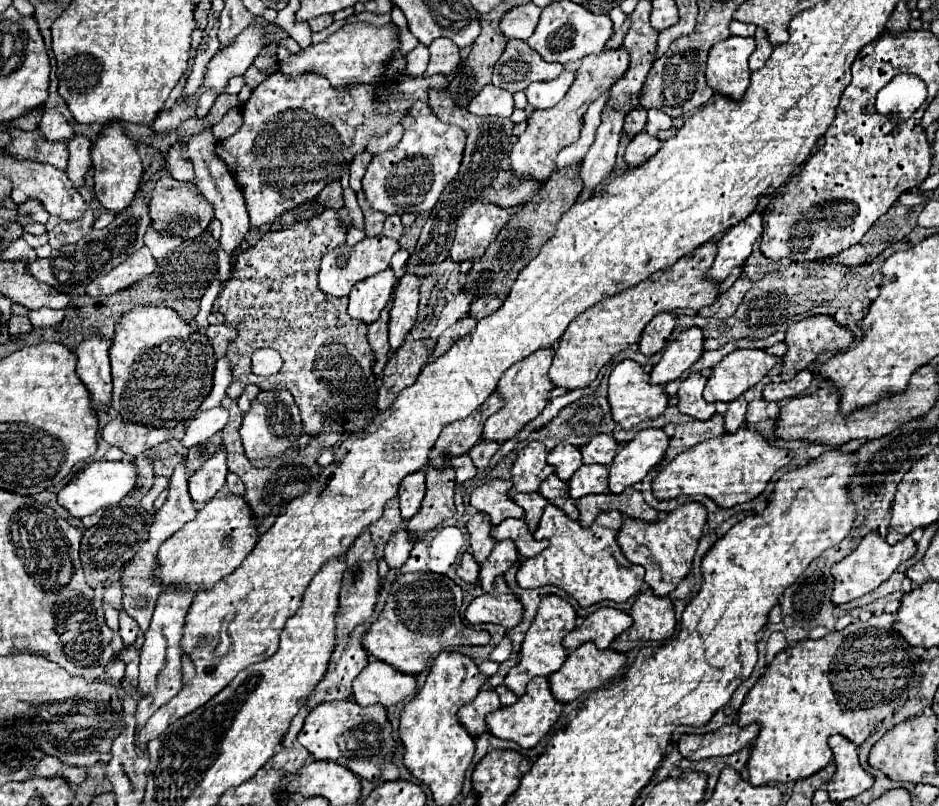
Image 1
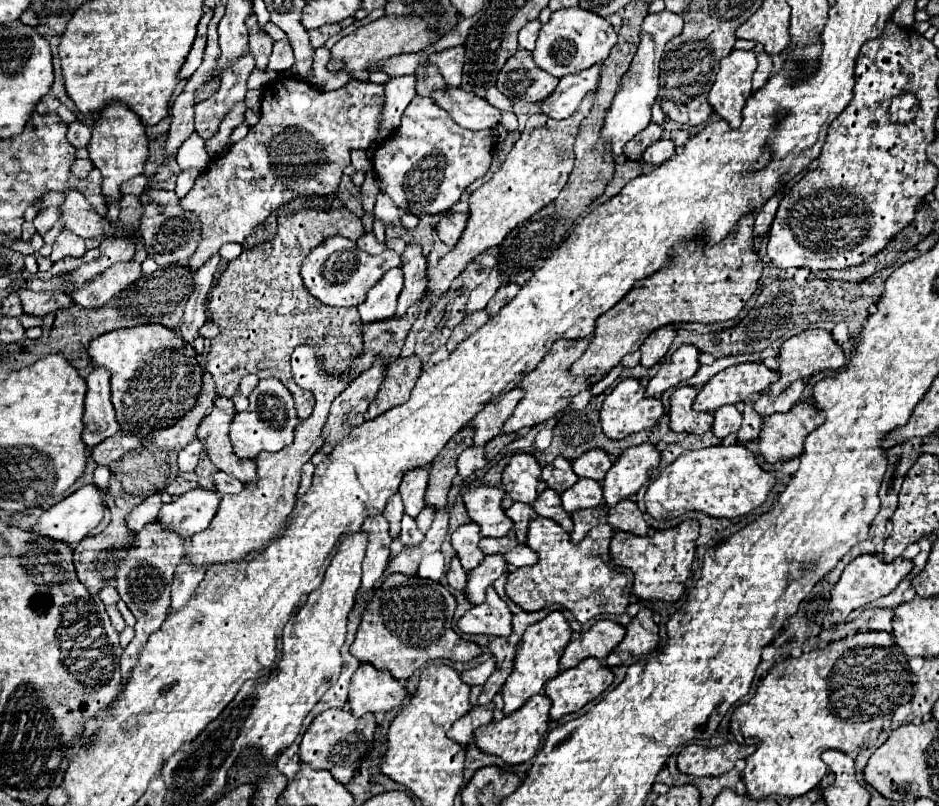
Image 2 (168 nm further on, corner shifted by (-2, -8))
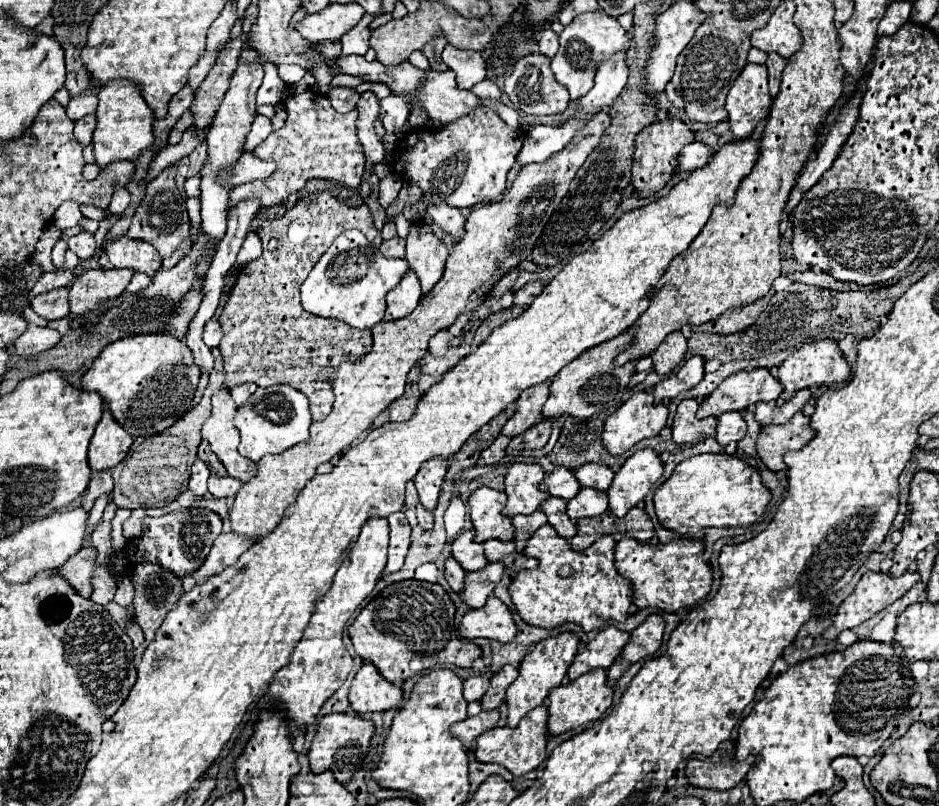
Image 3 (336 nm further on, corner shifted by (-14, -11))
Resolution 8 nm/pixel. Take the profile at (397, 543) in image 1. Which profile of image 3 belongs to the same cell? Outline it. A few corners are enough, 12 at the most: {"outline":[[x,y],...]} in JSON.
{"outline":[[416,505],[418,525],[424,531],[434,527],[434,517],[430,511]]}

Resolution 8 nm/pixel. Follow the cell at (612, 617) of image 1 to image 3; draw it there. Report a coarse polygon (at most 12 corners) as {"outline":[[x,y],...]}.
{"outline":[[602,629],[576,655],[568,677],[608,669],[630,633]]}

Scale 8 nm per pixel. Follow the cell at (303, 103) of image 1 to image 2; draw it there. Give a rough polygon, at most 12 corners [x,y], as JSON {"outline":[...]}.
{"outline":[[272,82],[180,206],[198,270],[296,194],[338,190],[384,84]]}

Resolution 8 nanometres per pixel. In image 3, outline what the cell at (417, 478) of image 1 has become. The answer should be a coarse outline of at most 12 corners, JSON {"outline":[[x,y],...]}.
{"outline":[[430,459],[414,479],[420,503],[434,511],[448,459]]}

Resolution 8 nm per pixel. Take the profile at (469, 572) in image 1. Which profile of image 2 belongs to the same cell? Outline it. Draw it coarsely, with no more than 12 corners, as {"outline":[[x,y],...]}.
{"outline":[[454,556],[446,578],[452,588],[464,590],[466,572]]}

